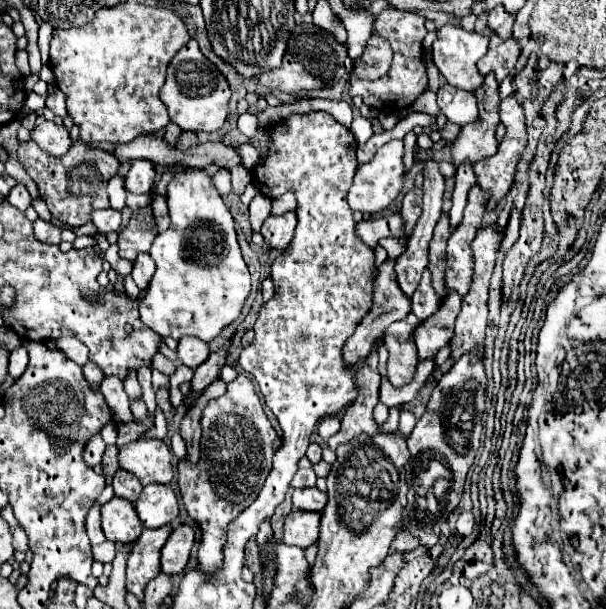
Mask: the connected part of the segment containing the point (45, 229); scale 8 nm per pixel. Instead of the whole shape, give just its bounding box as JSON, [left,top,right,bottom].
[34,219,62,245]

